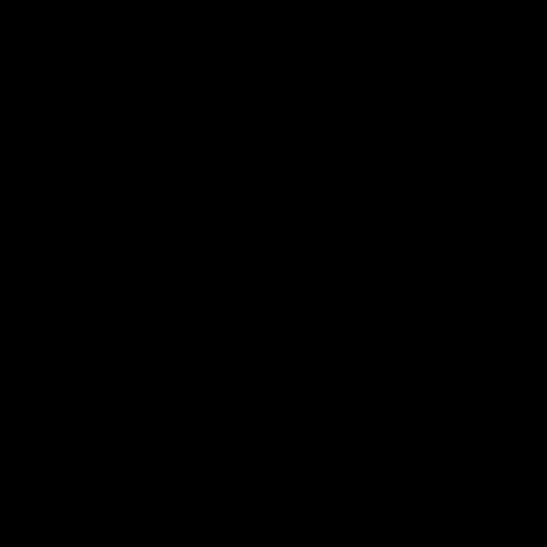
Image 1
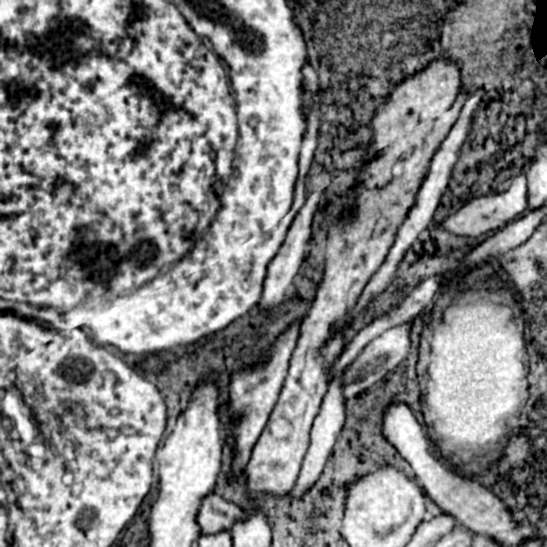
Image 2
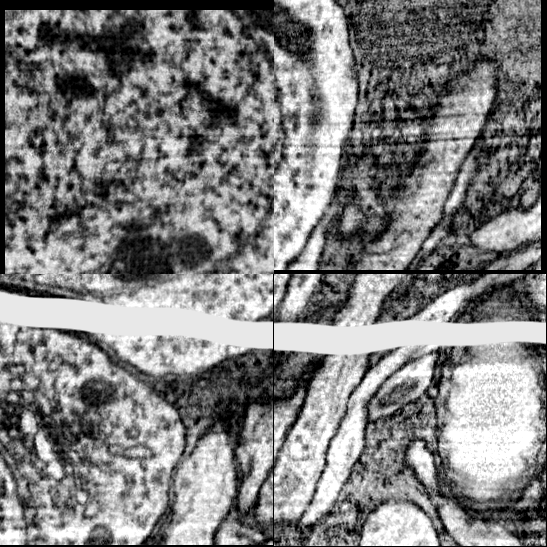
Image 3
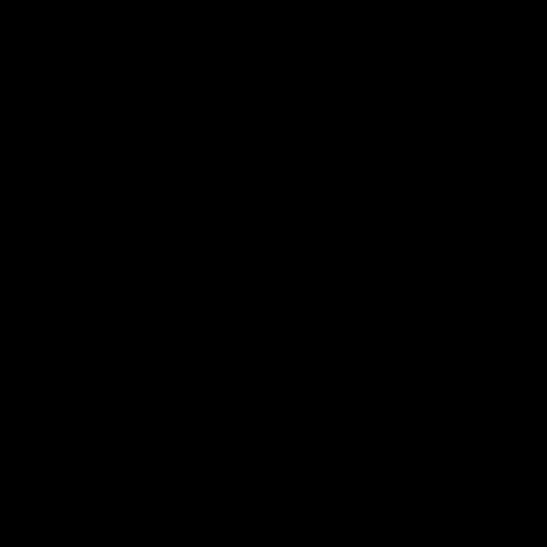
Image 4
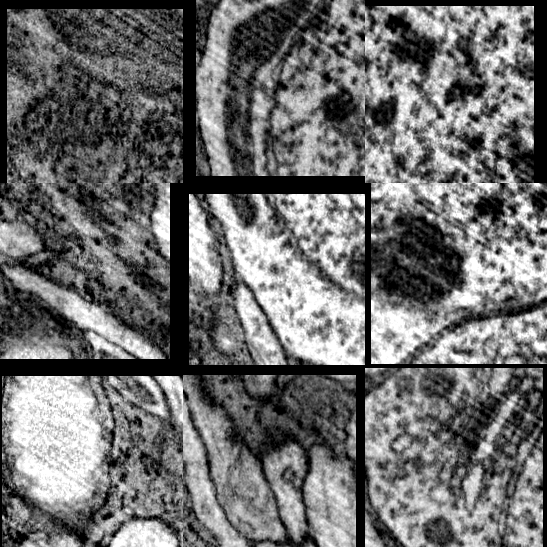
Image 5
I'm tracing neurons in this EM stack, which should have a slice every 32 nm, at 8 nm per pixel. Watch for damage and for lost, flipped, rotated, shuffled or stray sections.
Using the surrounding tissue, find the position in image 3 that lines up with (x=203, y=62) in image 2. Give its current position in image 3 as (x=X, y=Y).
(x=257, y=70)

